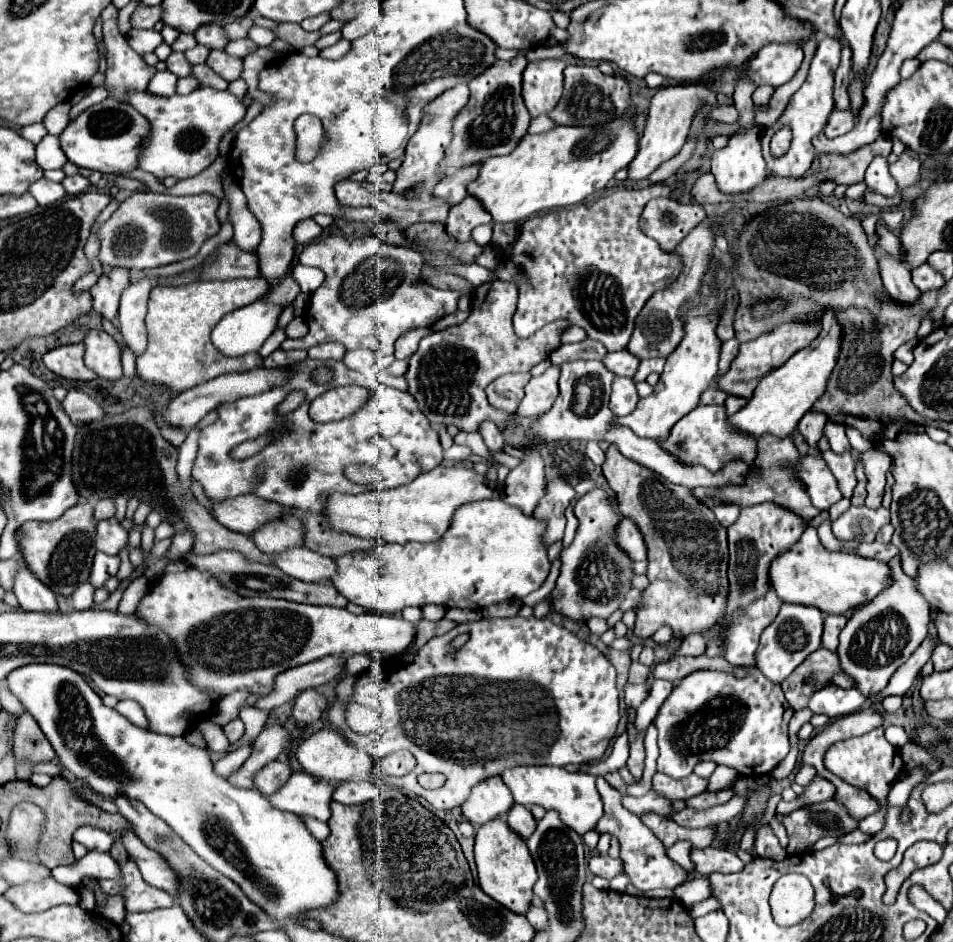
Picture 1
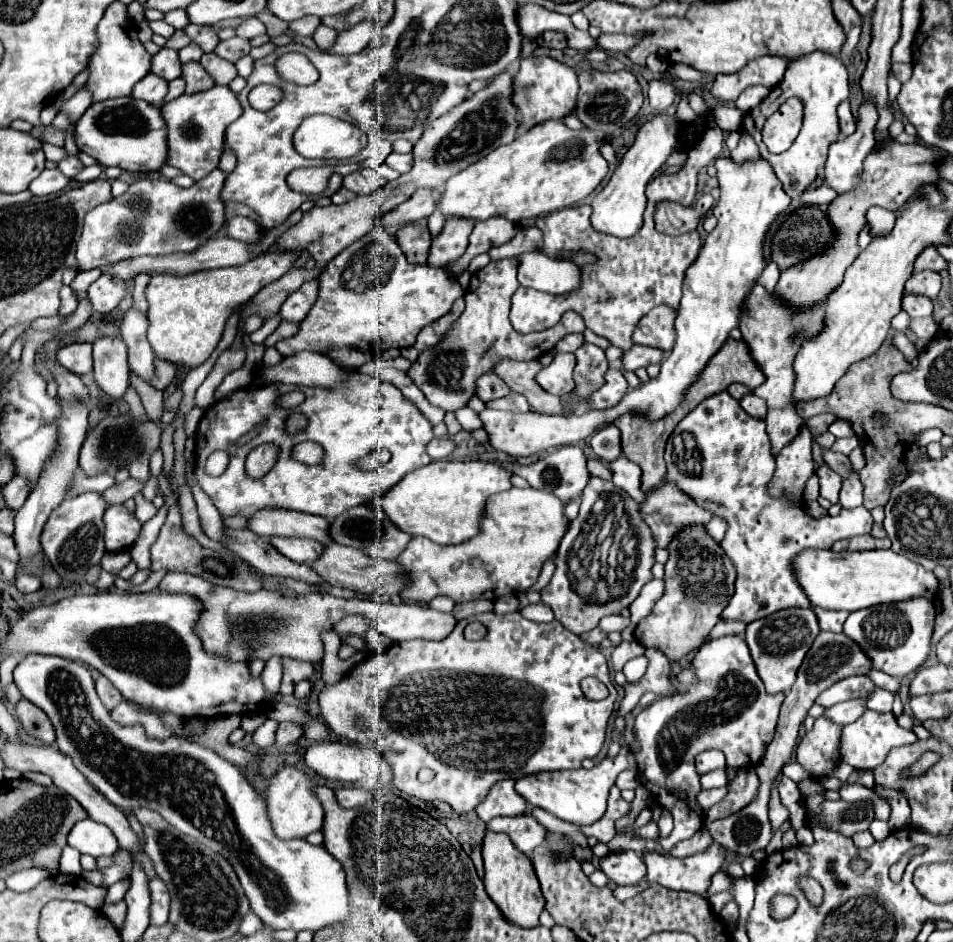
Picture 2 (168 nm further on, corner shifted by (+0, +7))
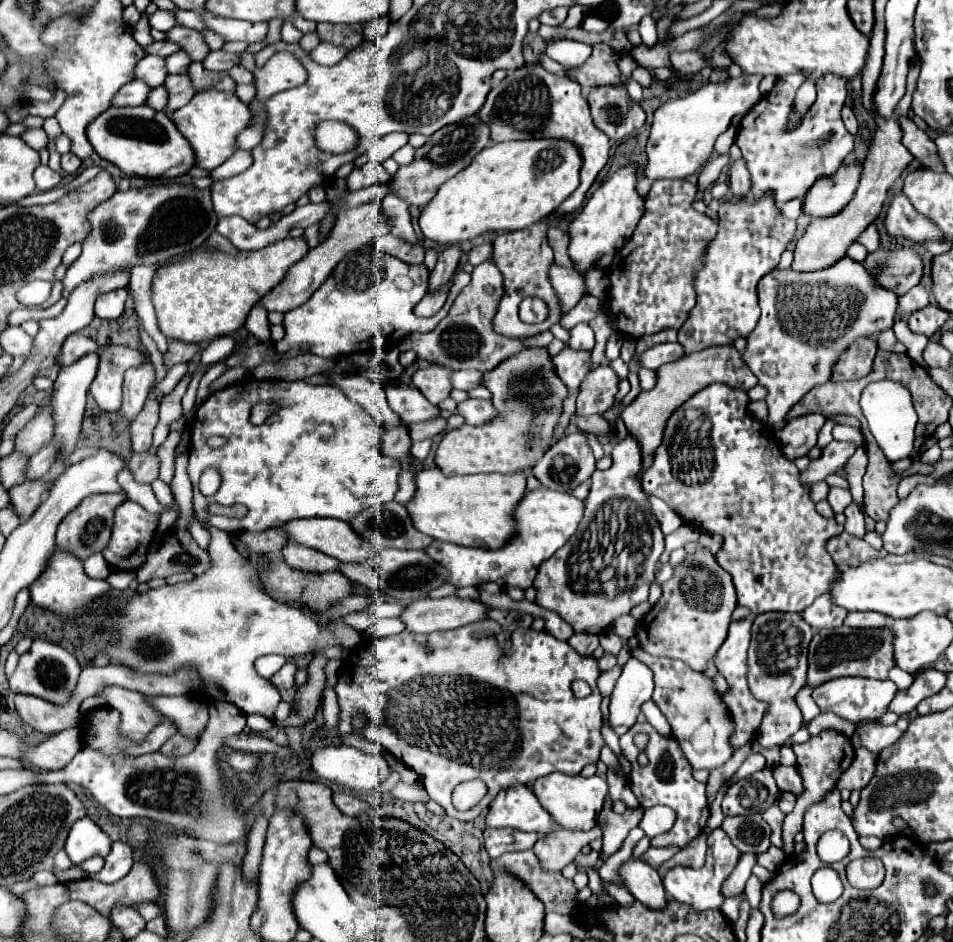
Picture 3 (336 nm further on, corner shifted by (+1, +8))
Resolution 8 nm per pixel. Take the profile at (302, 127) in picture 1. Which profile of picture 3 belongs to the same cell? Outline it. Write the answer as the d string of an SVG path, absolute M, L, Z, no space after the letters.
M323 122L315 128L317 146L331 154L341 154L357 144L357 132L343 122Z

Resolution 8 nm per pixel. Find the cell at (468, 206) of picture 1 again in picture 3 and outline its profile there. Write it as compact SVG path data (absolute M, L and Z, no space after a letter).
M451 246L441 254L441 258L437 260L429 276L429 294L435 294L439 288L443 288L451 280L455 268L459 266L459 258L461 258L459 246Z

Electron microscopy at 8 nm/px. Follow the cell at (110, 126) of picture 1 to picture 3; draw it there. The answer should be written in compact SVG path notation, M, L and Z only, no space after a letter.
M147 104L105 110L87 128L87 138L101 158L119 166L127 176L177 178L187 174L195 164L195 152L173 120L167 118L165 112L147 108Z

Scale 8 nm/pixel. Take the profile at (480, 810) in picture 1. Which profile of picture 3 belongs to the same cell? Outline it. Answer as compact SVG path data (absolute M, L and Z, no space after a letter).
M515 784L491 802L487 814L489 828L517 828L523 832L537 832L539 838L549 834L555 826L551 814L539 804L539 798L529 786Z

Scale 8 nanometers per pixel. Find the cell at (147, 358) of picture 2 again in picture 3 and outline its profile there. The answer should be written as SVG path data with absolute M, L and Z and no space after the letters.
M139 366L125 372L125 386L123 386L123 406L119 410L119 418L131 424L137 414L143 410L145 400L149 396L149 388L155 380L153 366Z

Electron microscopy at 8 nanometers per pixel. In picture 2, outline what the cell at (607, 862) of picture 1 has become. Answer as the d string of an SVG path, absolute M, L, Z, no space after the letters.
M634 851L608 853L600 859L600 869L616 885L636 885L644 879L644 863Z

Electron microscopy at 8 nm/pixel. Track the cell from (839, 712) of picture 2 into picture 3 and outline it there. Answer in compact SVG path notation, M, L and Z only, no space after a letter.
M821 712L817 718L813 718L811 722L807 722L807 730L809 730L811 736L819 734L825 728L835 728L835 730L843 732L845 736L851 736L853 730L855 730L855 726L851 722L847 722L847 720L843 720L843 718L835 716L835 714L823 714Z

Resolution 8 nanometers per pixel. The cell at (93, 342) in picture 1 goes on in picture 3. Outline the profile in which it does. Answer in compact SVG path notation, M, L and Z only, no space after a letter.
M123 346L99 348L99 358L99 372L89 392L103 412L117 412L121 408L121 388L125 370L141 366L145 358L141 352Z

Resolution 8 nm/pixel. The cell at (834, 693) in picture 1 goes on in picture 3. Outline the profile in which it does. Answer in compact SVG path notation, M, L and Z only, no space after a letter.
M835 678L819 684L813 690L813 700L821 712L833 712L853 724L861 720L877 720L887 712L887 704L893 700L897 686L891 680L871 680L871 678Z

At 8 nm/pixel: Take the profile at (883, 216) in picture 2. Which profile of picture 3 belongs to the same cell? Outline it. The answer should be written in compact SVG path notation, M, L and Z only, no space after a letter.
M871 224L867 230L863 230L863 232L859 234L857 242L863 244L863 246L867 248L867 252L875 252L875 250L879 248L879 232L877 232L877 228Z

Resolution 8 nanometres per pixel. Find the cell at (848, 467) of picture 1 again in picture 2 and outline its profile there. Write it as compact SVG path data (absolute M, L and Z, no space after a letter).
M850 471L848 477L844 479L842 491L840 491L840 503L844 509L852 509L856 505L862 505L862 483L860 483L856 471Z

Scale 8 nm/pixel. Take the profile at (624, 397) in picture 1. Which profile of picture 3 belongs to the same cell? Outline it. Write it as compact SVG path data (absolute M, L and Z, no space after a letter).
M601 364L599 368L591 370L579 386L575 414L591 416L607 412L613 406L617 394L617 382L619 382L617 374L607 364Z

